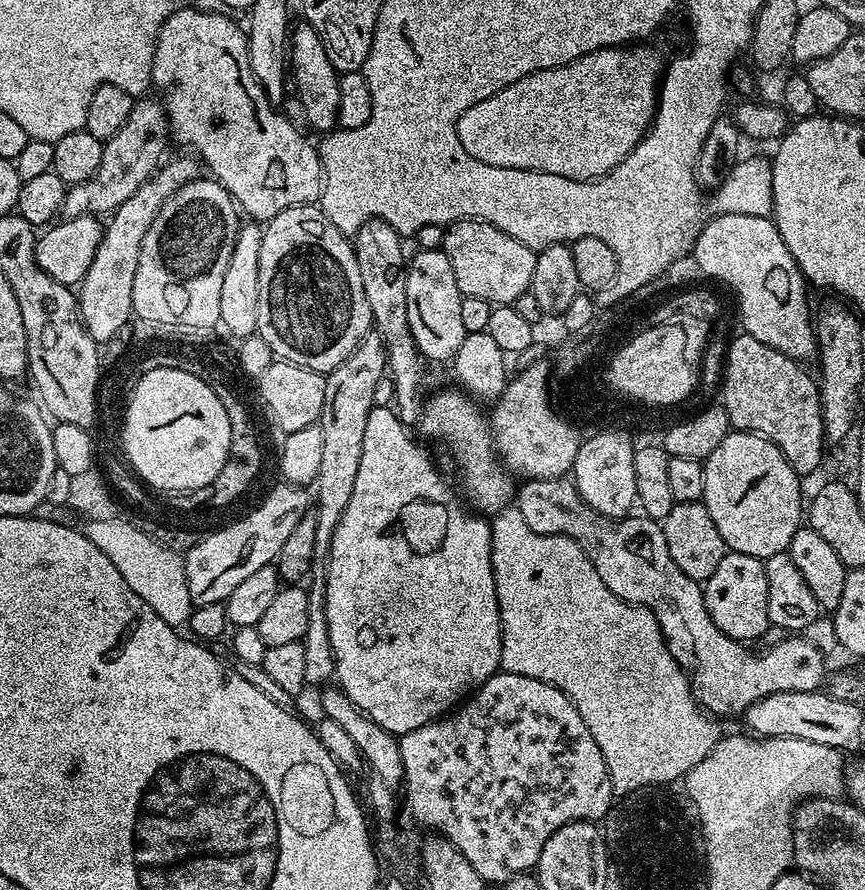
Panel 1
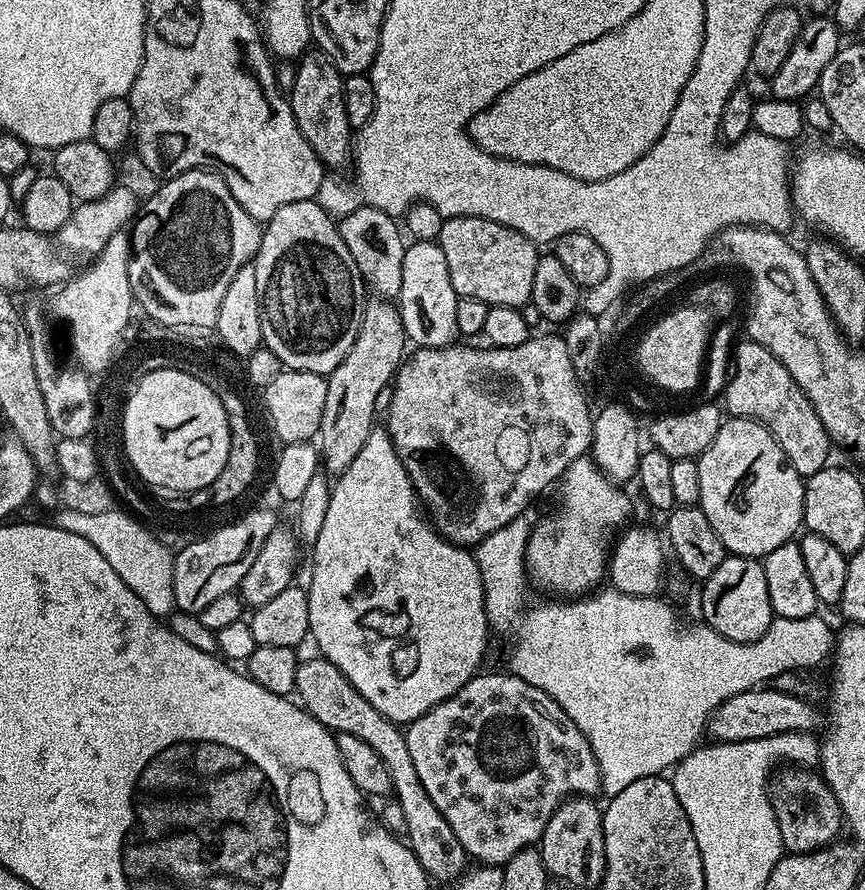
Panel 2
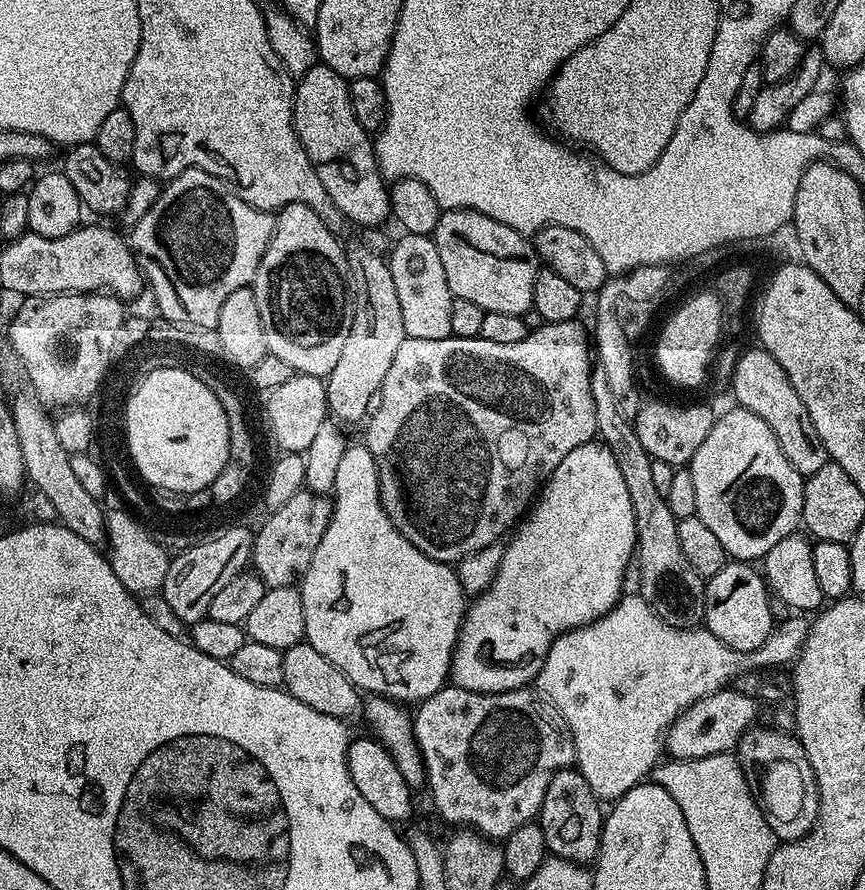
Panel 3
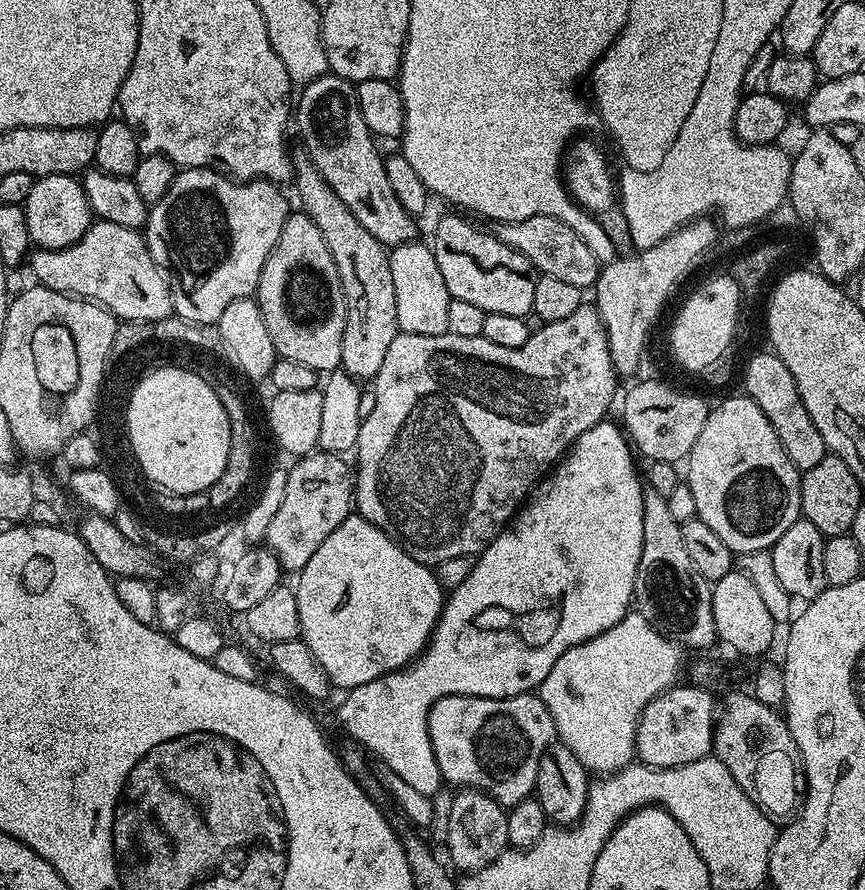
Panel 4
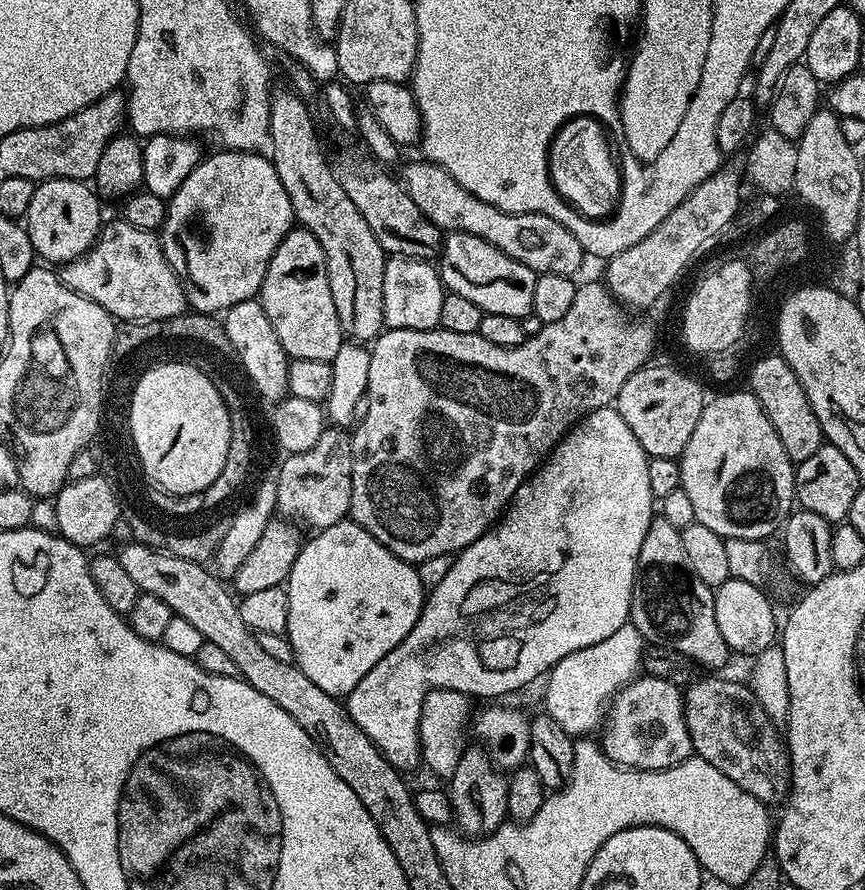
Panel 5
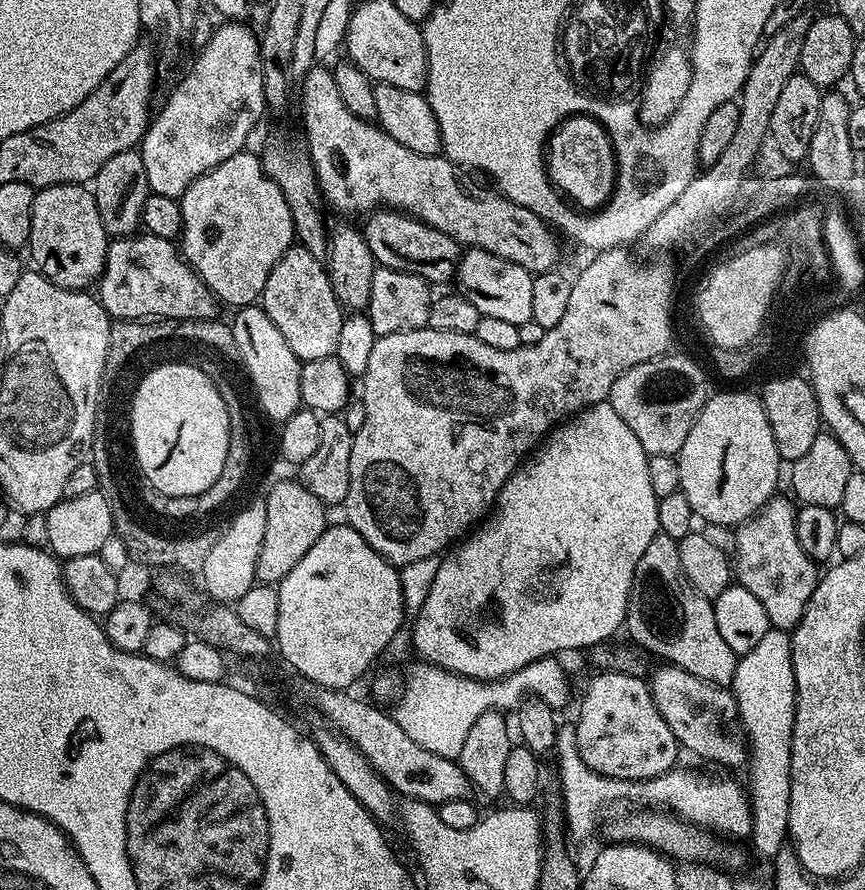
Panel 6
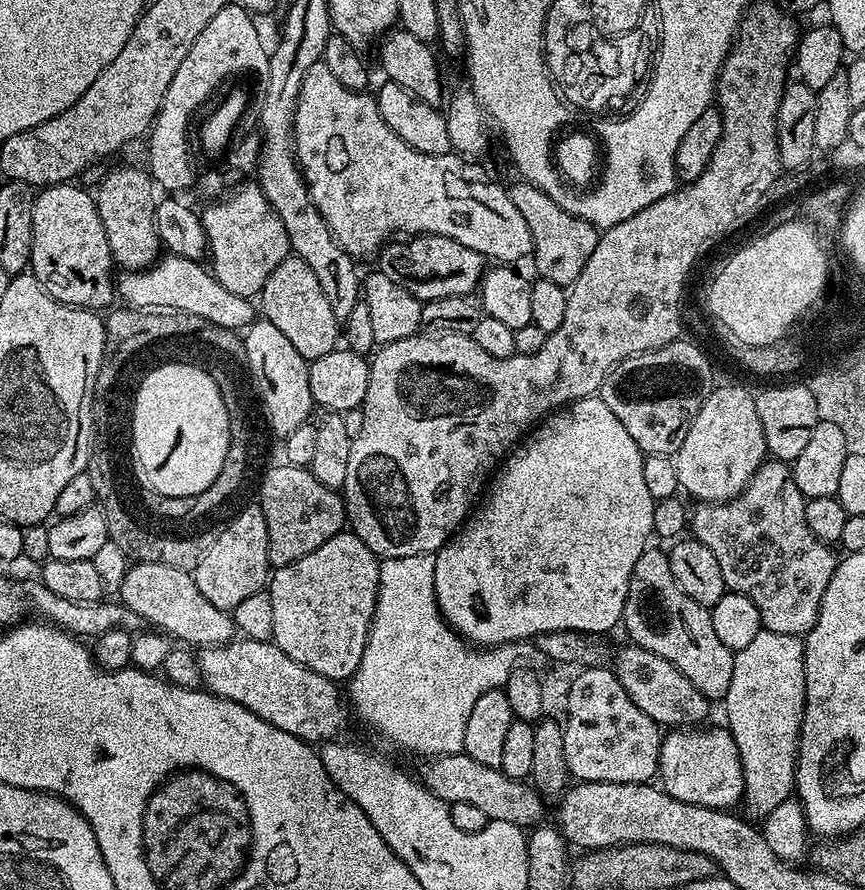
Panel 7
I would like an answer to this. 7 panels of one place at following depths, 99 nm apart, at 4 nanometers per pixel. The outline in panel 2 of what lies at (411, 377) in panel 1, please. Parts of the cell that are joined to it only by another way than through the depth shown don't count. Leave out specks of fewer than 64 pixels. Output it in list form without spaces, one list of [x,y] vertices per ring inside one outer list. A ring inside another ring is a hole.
[[[357,206],[353,212],[339,217],[338,227],[354,266],[358,266],[360,279],[377,297],[396,298],[402,290],[402,258],[406,247],[406,236],[397,217],[386,214],[377,208]]]

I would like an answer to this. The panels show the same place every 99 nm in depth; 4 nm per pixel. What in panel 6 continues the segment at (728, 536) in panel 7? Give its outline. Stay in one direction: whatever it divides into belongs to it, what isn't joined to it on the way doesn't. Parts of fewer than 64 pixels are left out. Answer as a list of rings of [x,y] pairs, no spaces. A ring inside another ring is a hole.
[[[773,496],[751,520],[735,529],[734,580],[762,602],[762,610],[766,610],[771,627],[791,630],[802,618],[814,594],[818,564],[809,558],[802,546],[798,546],[796,508],[785,496]]]

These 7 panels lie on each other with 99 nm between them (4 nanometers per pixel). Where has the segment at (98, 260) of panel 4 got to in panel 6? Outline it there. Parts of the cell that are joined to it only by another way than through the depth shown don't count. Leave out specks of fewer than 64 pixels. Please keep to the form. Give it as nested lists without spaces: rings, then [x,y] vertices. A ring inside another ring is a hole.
[[[133,234],[113,239],[108,246],[104,273],[98,281],[100,305],[108,311],[109,317],[116,320],[211,320],[217,315],[218,301],[212,291],[200,281],[200,276],[180,255],[177,245],[166,238],[151,234]]]

